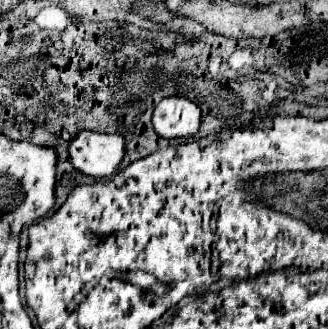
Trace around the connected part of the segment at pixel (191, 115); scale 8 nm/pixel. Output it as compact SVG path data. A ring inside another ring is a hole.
M182 96L162 98L152 112L152 124L158 136L188 138L198 132L200 108Z

